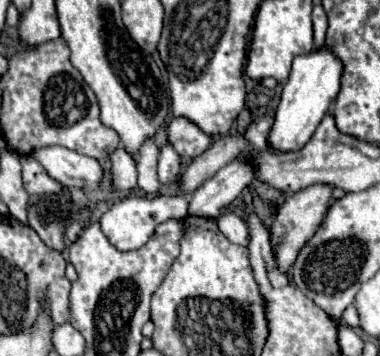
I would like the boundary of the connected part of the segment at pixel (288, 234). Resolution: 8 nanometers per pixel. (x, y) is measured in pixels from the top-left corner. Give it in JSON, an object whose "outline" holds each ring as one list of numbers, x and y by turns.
{"outline":[[312,184,312,186,304,188,304,190,298,190,294,196,290,196,290,198,276,210,276,218,274,218,270,236,272,236,272,244,274,244,274,250,276,250,278,268,280,268,282,272,288,272,288,268,290,268,290,264,296,260,300,248,302,248,302,246,314,236,314,232,318,230,322,218,326,216,328,206,330,206,332,190,334,190,332,184]]}

